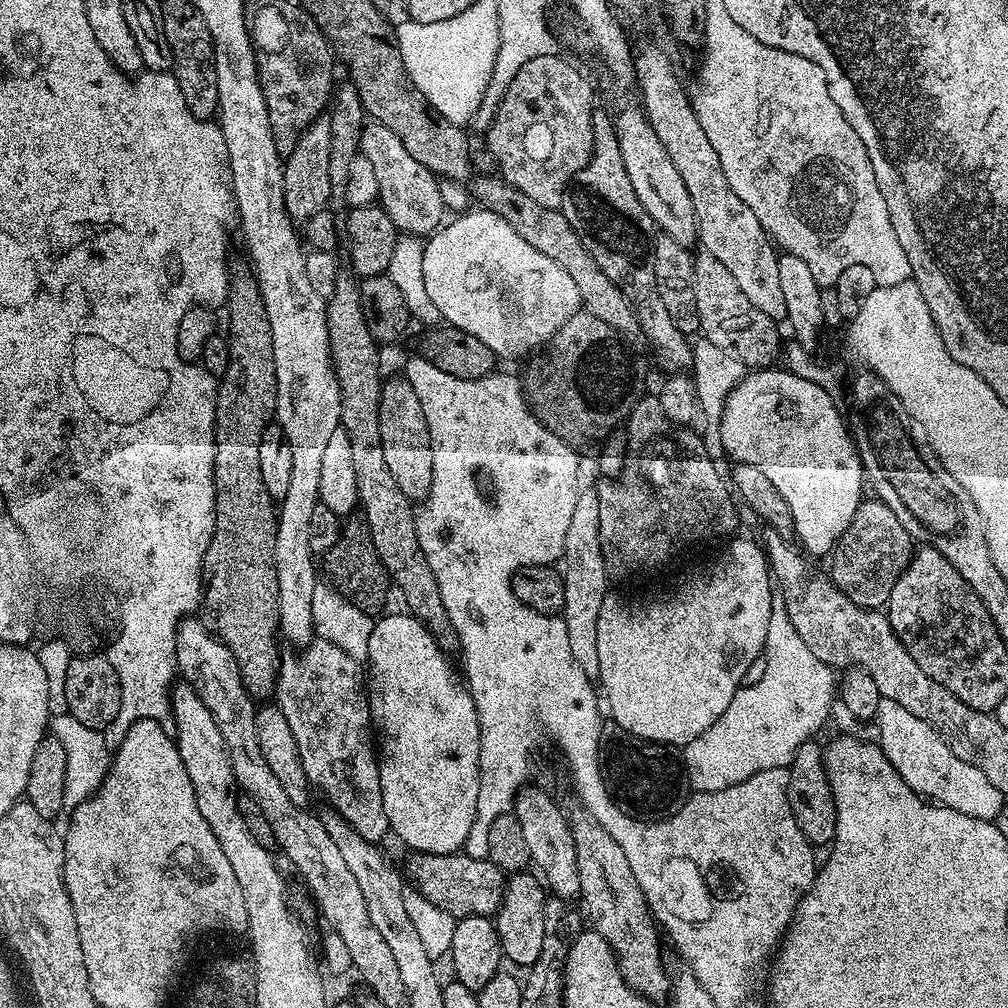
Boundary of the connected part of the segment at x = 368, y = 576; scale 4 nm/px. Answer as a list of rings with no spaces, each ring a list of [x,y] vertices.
[[[356,512],[347,517],[341,525],[341,537],[328,551],[328,559],[323,569],[332,572],[330,582],[336,592],[342,594],[352,606],[367,613],[368,616],[379,615],[390,592],[390,581],[385,568],[382,566],[377,552],[374,550],[373,536],[370,534],[368,523],[363,513]]]

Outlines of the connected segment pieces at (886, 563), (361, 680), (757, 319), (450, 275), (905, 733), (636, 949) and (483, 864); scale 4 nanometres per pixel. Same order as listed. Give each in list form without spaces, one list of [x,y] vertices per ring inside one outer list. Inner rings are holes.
[[[864,498],[861,499],[858,510],[854,510],[850,526],[846,526],[842,538],[838,538],[830,553],[830,575],[838,590],[846,594],[846,598],[863,608],[880,610],[887,605],[890,590],[894,590],[894,582],[898,582],[911,562],[913,551],[912,536],[906,526],[898,522],[898,514],[894,514],[890,506],[878,499]]]
[[[316,638],[312,643],[303,645],[299,649],[297,656],[285,655],[282,660],[282,674],[276,677],[276,691],[274,693],[274,703],[284,710],[286,714],[286,722],[290,722],[290,731],[294,734],[294,742],[298,744],[298,754],[302,758],[302,770],[306,772],[306,778],[309,785],[314,786],[332,803],[331,811],[340,819],[349,824],[355,832],[362,834],[362,838],[373,842],[380,842],[384,835],[389,835],[388,819],[384,813],[382,806],[382,782],[380,781],[380,762],[378,759],[378,748],[374,743],[374,729],[372,727],[372,715],[370,714],[370,706],[368,705],[368,690],[366,687],[366,672],[362,667],[361,661],[350,658],[350,654],[346,654],[342,650],[338,650],[338,646],[334,646],[332,642]]]
[[[701,251],[699,255],[692,261],[692,285],[703,339],[714,342],[714,346],[731,350],[749,369],[773,367],[777,363],[776,355],[780,352],[777,321],[771,320],[766,314],[762,314],[762,310],[758,310],[758,306],[750,303],[750,298],[746,298],[746,294],[738,290],[738,282],[734,282],[730,270],[726,270],[726,266],[718,262],[718,258],[706,251]]]
[[[472,211],[457,215],[460,216],[457,220],[449,219],[427,237],[422,254],[422,278],[426,282],[429,305],[440,311],[445,325],[474,334],[478,342],[490,346],[496,357],[527,357],[543,348],[575,312],[581,311],[578,286],[574,286],[574,278],[554,258],[546,258],[546,254],[534,250],[506,218],[493,212]]]
[[[890,700],[883,701],[883,720],[884,753],[908,786],[929,801],[943,804],[950,810],[958,810],[958,814],[970,814],[970,818],[995,821],[1006,806],[1006,796],[977,766],[956,757],[950,743],[940,732]]]
[[[576,806],[573,807],[573,812],[570,812],[570,823],[572,826],[572,837],[574,838],[574,854],[578,854],[578,882],[580,883],[580,894],[578,897],[579,903],[584,903],[584,908],[582,907],[583,915],[586,917],[587,923],[588,920],[590,923],[591,931],[597,932],[598,934],[602,934],[602,938],[606,938],[606,942],[612,947],[612,952],[616,955],[616,959],[620,961],[620,973],[622,974],[622,978],[626,983],[632,987],[632,989],[640,996],[646,997],[647,1000],[655,1000],[657,1002],[663,1002],[663,1000],[667,1001],[670,996],[670,972],[667,972],[664,969],[664,960],[660,957],[660,936],[661,933],[658,931],[657,925],[654,923],[653,917],[650,915],[650,909],[648,907],[648,900],[644,896],[644,891],[642,890],[642,886],[638,886],[638,878],[634,878],[634,870],[630,870],[630,862],[626,862],[626,853],[622,851],[622,846],[618,846],[618,842],[614,842],[614,838],[610,838],[610,834],[606,834],[606,830],[602,830],[602,826],[598,826],[598,822],[582,807]]]
[[[412,852],[403,871],[412,879],[411,887],[422,894],[438,910],[450,914],[457,921],[471,916],[495,917],[504,897],[506,873],[487,858],[474,858],[467,854],[430,854]]]

